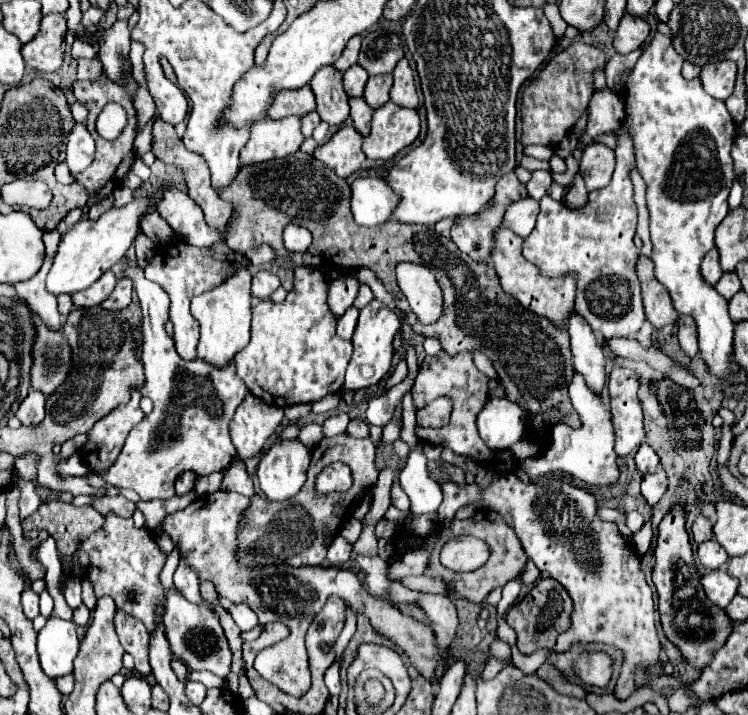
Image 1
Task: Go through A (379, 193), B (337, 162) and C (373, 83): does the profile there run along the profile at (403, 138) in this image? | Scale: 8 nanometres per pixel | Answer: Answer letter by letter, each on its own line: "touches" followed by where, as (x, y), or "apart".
A: apart
B: touches (365, 153)
C: touches (381, 105)

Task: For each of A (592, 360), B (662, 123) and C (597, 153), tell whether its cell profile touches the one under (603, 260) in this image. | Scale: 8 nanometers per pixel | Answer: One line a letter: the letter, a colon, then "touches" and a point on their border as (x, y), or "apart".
A: touches (586, 322)
B: touches (632, 142)
C: touches (611, 175)

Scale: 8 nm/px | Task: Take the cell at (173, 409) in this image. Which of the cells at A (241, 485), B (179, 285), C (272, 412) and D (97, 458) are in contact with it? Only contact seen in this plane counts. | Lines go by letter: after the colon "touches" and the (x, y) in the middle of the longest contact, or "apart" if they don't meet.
A: touches (230, 464)
B: touches (161, 288)
C: touches (228, 425)
D: touches (122, 446)

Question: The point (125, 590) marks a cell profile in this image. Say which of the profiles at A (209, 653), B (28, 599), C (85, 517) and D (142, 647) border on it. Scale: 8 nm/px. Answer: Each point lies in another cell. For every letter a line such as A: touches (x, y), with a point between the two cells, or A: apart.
A: touches (164, 599)
B: apart
C: touches (93, 532)
D: touches (135, 618)

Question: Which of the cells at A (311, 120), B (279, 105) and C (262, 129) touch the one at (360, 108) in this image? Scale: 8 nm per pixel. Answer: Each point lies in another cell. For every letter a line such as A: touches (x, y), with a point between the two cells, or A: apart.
A: apart
B: apart
C: apart

